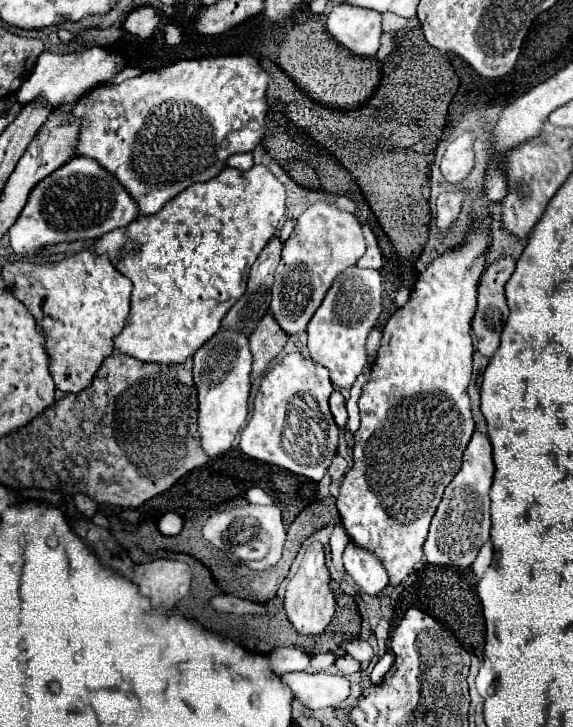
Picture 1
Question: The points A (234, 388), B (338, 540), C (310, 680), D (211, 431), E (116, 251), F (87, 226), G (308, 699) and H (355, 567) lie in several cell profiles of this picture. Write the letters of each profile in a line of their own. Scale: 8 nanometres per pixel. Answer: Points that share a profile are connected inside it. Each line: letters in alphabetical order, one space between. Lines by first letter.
A D
B
C G
E
F
H

